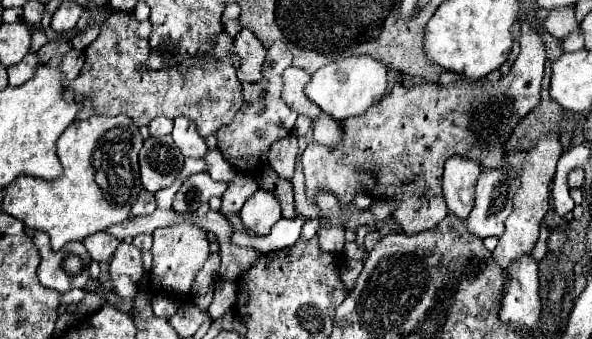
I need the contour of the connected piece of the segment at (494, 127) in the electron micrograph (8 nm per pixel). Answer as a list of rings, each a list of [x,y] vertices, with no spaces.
[[[523,19],[519,45],[521,45],[521,53],[513,61],[511,73],[501,77],[493,87],[489,87],[487,81],[479,83],[477,87],[461,81],[449,87],[437,83],[415,83],[413,87],[395,85],[389,95],[385,95],[377,105],[371,105],[363,115],[349,117],[343,121],[343,137],[337,147],[323,147],[319,143],[309,143],[299,157],[305,173],[307,197],[315,201],[317,187],[325,187],[339,201],[349,203],[361,185],[367,193],[375,197],[395,199],[399,203],[399,207],[393,211],[393,217],[401,223],[401,229],[405,233],[433,229],[445,217],[443,191],[441,191],[443,163],[453,155],[461,155],[461,157],[479,159],[481,165],[497,167],[503,155],[503,145],[509,139],[511,131],[539,103],[543,67],[547,57],[539,25],[533,25],[527,19]]]

